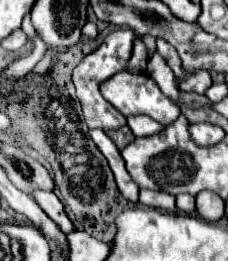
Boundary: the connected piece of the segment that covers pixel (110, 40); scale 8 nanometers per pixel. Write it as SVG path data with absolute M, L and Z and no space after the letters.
M129 28L110 32L104 42L82 58L82 62L74 68L74 86L78 90L78 100L82 104L82 112L88 128L102 128L102 130L114 130L126 124L126 118L113 107L104 96L100 94L100 84L108 80L117 72L123 71L131 56L135 33Z

